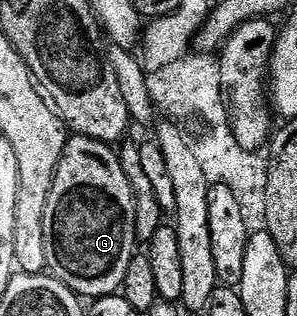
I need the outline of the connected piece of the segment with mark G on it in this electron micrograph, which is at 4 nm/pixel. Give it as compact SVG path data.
M79 136L69 137L56 175L52 178L52 187L45 206L44 264L51 277L57 278L85 299L95 300L115 295L126 280L127 268L138 250L136 245L136 201L132 195L130 180L120 163L119 153L106 142Z

